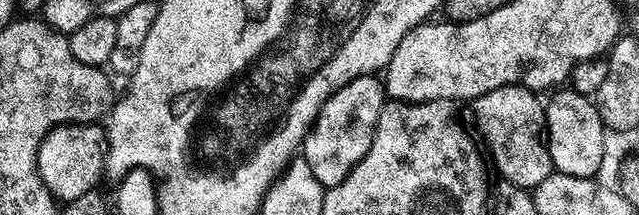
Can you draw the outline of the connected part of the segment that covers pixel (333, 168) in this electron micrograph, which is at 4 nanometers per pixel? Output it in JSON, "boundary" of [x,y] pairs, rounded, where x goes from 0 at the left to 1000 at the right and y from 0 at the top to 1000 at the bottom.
{"boundary":[[[587,349],[560,358],[546,386],[540,386],[540,405],[534,405],[524,433],[520,433],[512,474],[505,484],[502,516],[493,544],[491,581],[480,614],[480,637],[473,665],[471,744],[484,758],[484,795],[490,795],[496,851],[502,851],[507,884],[527,870],[527,851],[538,842],[546,814],[546,795],[552,795],[552,777],[559,777],[559,758],[565,758],[565,740],[571,740],[577,684],[584,684],[584,647],[590,609],[590,553],[596,535],[601,484],[603,395]]]}

